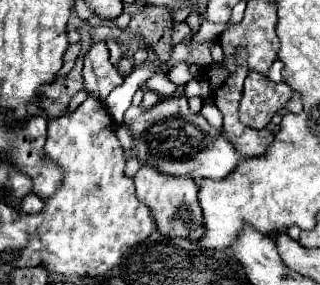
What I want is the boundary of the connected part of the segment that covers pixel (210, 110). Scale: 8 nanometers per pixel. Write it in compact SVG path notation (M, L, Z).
M204 102L204 106L202 106L200 114L202 114L202 116L204 116L212 126L222 128L222 114L220 114L220 110L218 110L212 102Z

